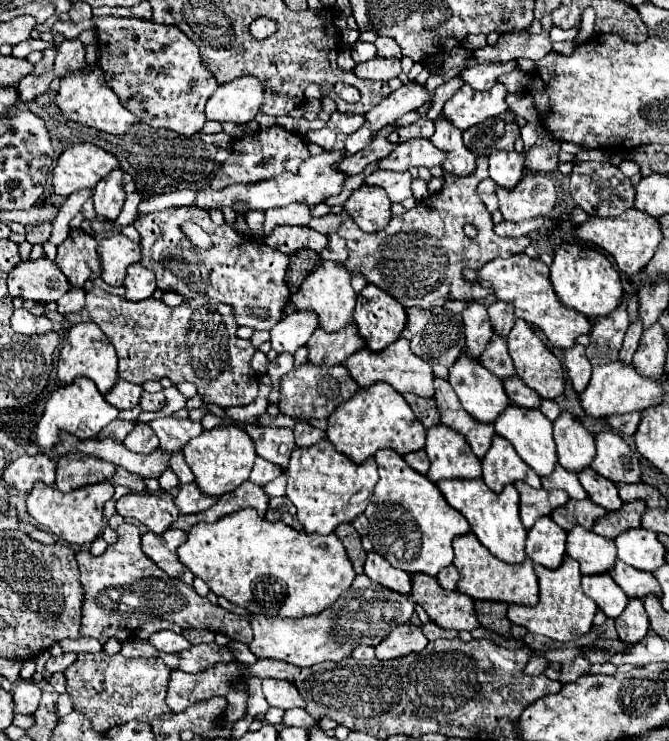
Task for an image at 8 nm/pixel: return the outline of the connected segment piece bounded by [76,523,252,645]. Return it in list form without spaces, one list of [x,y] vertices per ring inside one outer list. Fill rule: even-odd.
[[[122,523],[118,527],[118,541],[108,545],[100,557],[94,557],[90,551],[80,551],[76,555],[84,587],[82,637],[94,637],[100,643],[106,643],[110,637],[120,637],[120,629],[134,631],[142,623],[166,619],[178,623],[182,629],[208,629],[224,633],[246,645],[252,643],[250,617],[234,615],[220,605],[210,603],[206,597],[200,597],[192,585],[168,577],[142,553],[140,537],[142,535],[136,525]]]

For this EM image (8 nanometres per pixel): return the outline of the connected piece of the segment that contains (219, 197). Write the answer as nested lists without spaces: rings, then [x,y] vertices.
[[[324,151],[320,155],[314,155],[306,159],[306,163],[300,165],[296,175],[280,175],[278,179],[262,181],[262,183],[252,183],[252,185],[240,185],[240,187],[226,187],[222,191],[214,189],[204,189],[198,193],[196,205],[202,209],[220,209],[220,207],[232,207],[234,201],[242,201],[248,205],[248,209],[258,209],[266,211],[272,207],[286,207],[290,203],[308,203],[310,207],[322,203],[324,199],[338,195],[344,189],[344,181],[348,179],[346,173],[342,173],[336,165],[346,157],[346,151]]]

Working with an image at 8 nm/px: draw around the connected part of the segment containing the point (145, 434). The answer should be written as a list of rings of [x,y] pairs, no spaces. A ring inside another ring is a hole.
[[[136,421],[132,433],[128,433],[128,437],[124,439],[124,445],[136,453],[150,453],[158,447],[158,437],[148,423]]]

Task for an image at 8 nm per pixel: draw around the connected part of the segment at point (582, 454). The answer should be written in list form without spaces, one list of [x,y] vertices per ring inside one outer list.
[[[562,411],[554,421],[554,441],[558,463],[568,471],[580,471],[594,457],[594,437],[568,411]]]

